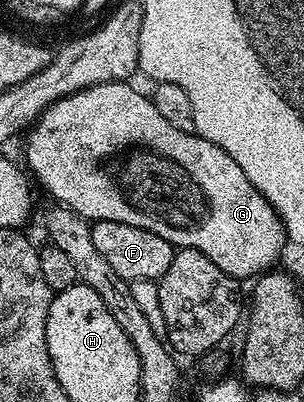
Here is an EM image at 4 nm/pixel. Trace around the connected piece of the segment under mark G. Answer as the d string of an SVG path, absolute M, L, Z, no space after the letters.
M128 81L99 83L49 105L32 124L24 143L24 159L31 178L37 184L40 182L56 198L53 200L57 204L69 207L82 218L122 221L122 225L150 229L150 233L166 237L177 249L189 247L206 253L222 273L237 281L251 280L273 270L286 248L280 214L268 204L261 191L250 185L250 177L242 173L230 153L198 134L174 129L154 109L151 98L145 92L143 95L135 91L132 85Z

